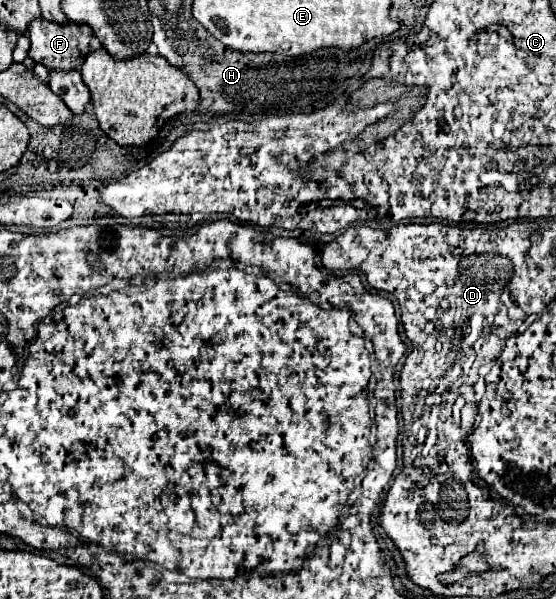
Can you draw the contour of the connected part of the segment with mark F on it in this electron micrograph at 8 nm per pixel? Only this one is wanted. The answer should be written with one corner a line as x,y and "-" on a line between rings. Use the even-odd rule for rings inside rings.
34,19
28,27
30,57
48,69
80,69
88,43
92,39
90,27
84,23
50,23

